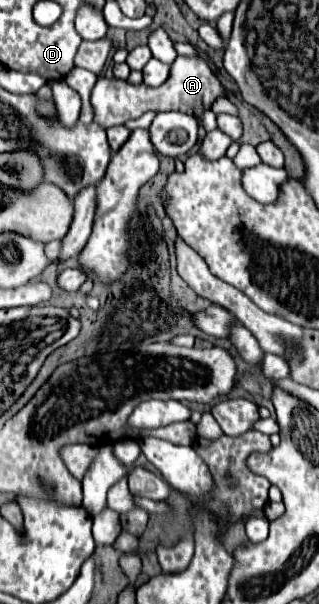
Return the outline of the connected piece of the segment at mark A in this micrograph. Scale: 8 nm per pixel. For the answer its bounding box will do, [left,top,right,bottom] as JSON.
[91,55,225,129]

